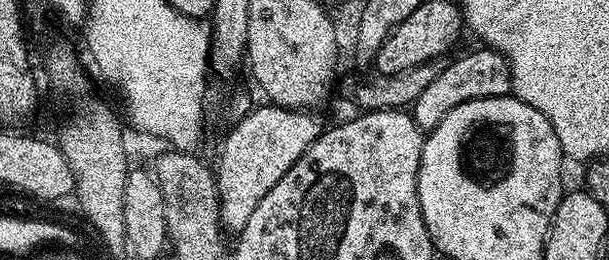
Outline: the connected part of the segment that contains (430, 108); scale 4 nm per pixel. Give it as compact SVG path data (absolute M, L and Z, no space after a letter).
M483 45L478 48L480 51L471 51L460 59L451 59L447 67L436 77L424 91L417 101L411 104L409 114L415 118L419 130L426 133L432 131L457 105L465 105L465 101L474 99L496 99L502 95L510 96L511 89L511 66L507 58L499 51L493 51L490 47Z

